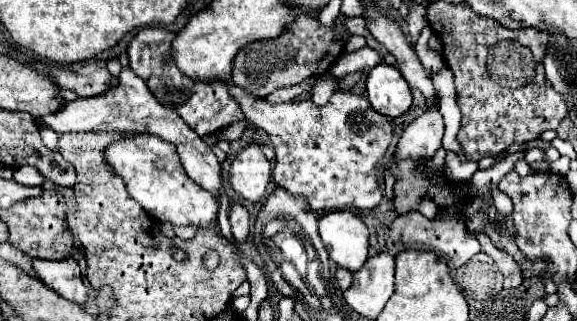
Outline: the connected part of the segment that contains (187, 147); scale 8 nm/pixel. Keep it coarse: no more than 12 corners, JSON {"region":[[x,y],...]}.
{"region":[[131,69],[97,97],[35,119],[57,133],[155,133],[215,197],[211,147]]}

